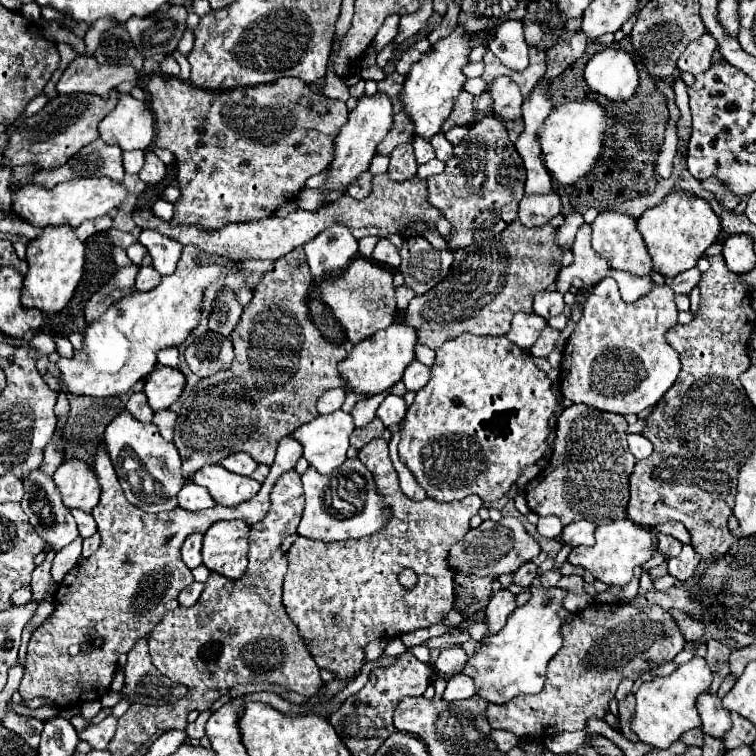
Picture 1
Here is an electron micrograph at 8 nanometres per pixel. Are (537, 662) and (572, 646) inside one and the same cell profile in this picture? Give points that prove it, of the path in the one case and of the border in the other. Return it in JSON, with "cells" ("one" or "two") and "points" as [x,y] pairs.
{"cells":"two","points":[[517,696],[537,694],[543,690],[546,681],[547,665],[559,652],[563,644],[561,633],[563,624]]}

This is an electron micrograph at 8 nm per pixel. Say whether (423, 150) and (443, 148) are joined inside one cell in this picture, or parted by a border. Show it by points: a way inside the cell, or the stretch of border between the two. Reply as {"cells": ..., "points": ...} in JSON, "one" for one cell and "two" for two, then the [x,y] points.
{"cells":"two","points":[[430,140],[431,145],[435,150],[436,158]]}

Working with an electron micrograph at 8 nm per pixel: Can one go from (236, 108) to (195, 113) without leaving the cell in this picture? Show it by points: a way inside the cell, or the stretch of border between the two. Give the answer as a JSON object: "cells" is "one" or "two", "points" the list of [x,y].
{"cells":"one","points":[[212,128]]}

